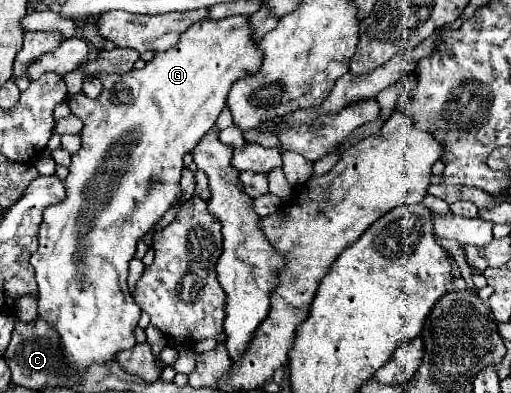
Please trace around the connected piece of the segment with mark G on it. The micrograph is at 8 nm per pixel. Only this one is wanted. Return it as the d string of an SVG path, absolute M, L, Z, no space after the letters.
M231 16L231 18L223 18L223 20L201 20L195 22L191 28L187 28L183 32L183 36L179 38L179 42L175 46L171 46L167 52L157 52L143 70L131 70L129 74L101 74L99 80L103 84L103 90L99 94L99 98L91 100L85 94L73 94L67 98L67 104L71 108L71 114L77 116L79 120L83 120L83 146L77 154L71 156L71 166L69 166L69 176L65 178L65 190L67 196L63 202L49 206L43 212L43 224L39 228L39 248L37 252L31 256L31 264L37 272L37 284L39 284L39 318L47 320L53 328L57 328L59 336L61 336L61 344L63 344L63 356L67 358L67 376L81 376L83 372L87 372L87 368L93 362L109 362L115 358L115 354L123 348L133 348L135 346L135 336L133 336L133 328L139 322L141 316L141 308L135 304L135 300L129 294L127 288L127 270L129 270L129 260L135 254L135 244L141 240L141 236L155 224L159 222L159 218L169 210L169 206L173 204L173 200L177 198L177 194L181 192L179 188L179 176L183 170L183 154L190 153L197 142L215 126L221 110L225 108L225 100L227 94L231 90L231 86L235 84L235 80L241 80L245 76L251 76L255 72L259 72L259 64L263 64L263 52L259 52L259 46L253 40L253 28L249 24L247 16Z

